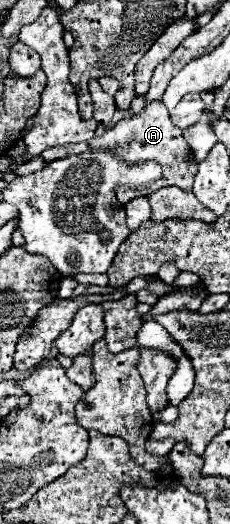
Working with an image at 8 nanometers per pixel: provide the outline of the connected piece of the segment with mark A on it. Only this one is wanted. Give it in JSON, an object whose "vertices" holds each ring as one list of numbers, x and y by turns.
{"vertices":[[162,100,148,102,142,112,124,116,114,128,106,130,102,136,92,138,90,142,46,148,40,154,40,158,44,160,44,164,50,164,52,160,66,158,70,154,82,154,82,152,88,152,88,150,90,152,94,152,94,150,116,152,116,156,120,156,120,160,124,160,126,164,140,164,142,160,154,160,162,166,162,176,154,182,142,184,140,188,128,188,128,186,116,188,116,198,122,204,128,204,130,200,134,200,138,196,148,196,148,194,152,194,152,192,156,192,164,186,178,186,182,190,192,190,192,182,194,182,194,176,198,171,198,165,192,160,191,149,184,141,183,131,172,123,168,108,162,104]]}

